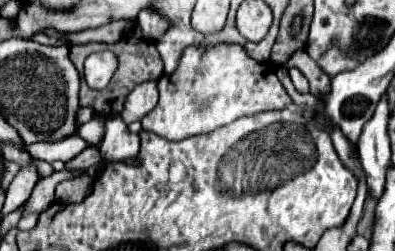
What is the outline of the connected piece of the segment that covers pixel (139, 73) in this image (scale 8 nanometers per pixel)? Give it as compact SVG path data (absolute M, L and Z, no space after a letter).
M129 36L129 38L123 38L121 42L113 44L113 46L103 46L103 48L109 48L115 52L117 60L119 60L119 68L117 72L113 74L109 86L105 90L91 90L83 76L81 76L81 92L79 92L79 104L81 106L91 106L95 108L95 112L99 116L119 116L121 110L123 110L123 102L125 102L125 96L135 88L139 86L141 82L147 82L147 80L157 80L161 74L163 74L163 62L155 50L155 44L151 40L143 40L143 38L137 38L137 36Z

